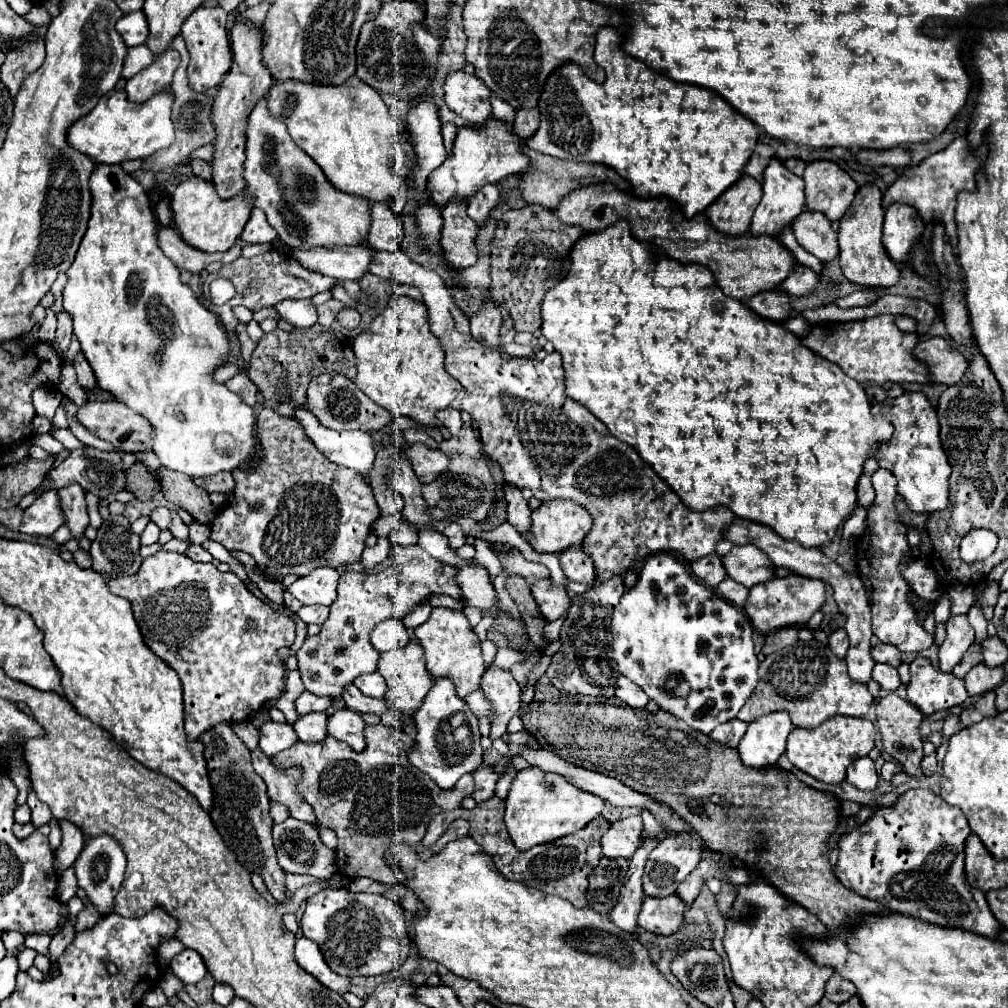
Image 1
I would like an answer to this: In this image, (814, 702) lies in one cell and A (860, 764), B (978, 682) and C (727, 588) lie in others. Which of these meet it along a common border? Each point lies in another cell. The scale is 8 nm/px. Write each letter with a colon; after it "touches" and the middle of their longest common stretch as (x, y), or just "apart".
A: apart
B: apart
C: apart

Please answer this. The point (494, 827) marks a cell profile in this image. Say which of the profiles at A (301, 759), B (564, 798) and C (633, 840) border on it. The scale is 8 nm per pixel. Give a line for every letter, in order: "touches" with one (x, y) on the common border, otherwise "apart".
A: touches (451, 809)
B: touches (541, 843)
C: touches (602, 838)

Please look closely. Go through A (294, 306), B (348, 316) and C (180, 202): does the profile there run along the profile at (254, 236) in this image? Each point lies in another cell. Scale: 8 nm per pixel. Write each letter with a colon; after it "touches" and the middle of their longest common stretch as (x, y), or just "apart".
A: apart
B: apart
C: touches (246, 222)

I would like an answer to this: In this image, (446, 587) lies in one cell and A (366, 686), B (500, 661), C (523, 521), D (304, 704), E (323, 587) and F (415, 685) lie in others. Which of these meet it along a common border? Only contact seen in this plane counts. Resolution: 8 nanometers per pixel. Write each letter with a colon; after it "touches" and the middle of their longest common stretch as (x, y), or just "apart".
A: touches (364, 674)
B: apart
C: apart
D: touches (320, 695)
E: touches (336, 588)
F: touches (378, 661)

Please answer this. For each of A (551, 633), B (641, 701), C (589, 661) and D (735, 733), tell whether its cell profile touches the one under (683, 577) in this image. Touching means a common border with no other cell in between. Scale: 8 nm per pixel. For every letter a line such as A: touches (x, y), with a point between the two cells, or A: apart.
A: apart
B: touches (636, 685)
C: touches (609, 633)
D: touches (721, 723)

